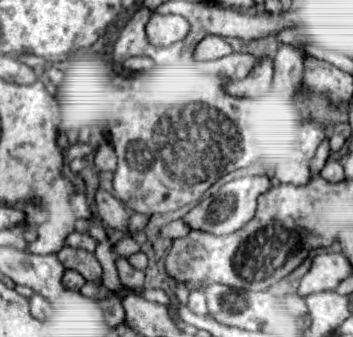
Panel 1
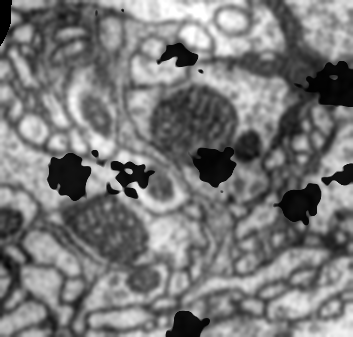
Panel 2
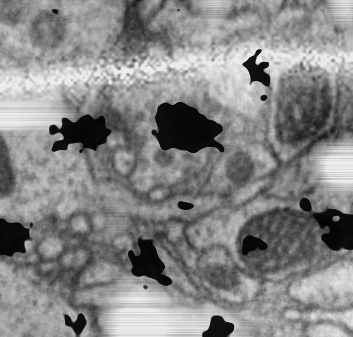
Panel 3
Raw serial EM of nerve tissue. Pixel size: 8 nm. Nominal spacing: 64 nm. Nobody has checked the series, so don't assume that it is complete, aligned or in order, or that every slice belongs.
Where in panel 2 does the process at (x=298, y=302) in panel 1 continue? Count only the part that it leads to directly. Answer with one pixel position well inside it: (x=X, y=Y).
(x=73, y=288)

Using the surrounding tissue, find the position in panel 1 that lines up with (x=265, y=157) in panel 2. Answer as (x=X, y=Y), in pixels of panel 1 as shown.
(x=122, y=163)

